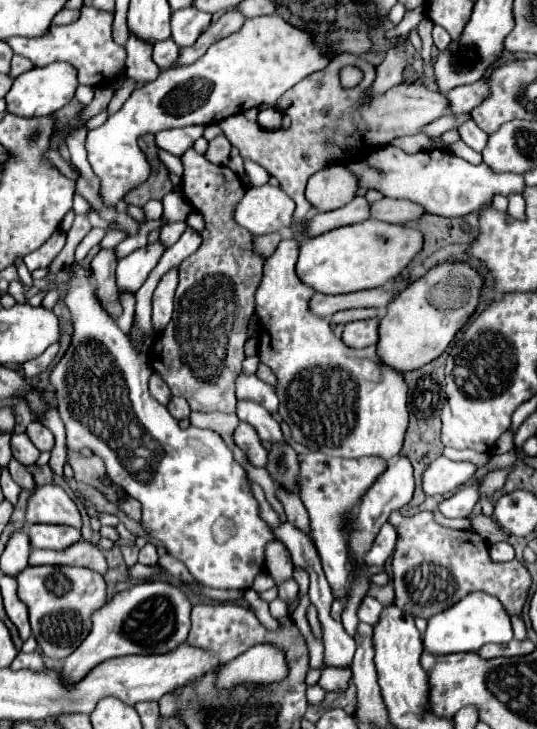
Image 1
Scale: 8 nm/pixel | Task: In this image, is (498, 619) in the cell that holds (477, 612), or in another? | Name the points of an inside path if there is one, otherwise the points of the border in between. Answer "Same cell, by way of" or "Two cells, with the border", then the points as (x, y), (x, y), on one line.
Same cell, by way of (488, 618)

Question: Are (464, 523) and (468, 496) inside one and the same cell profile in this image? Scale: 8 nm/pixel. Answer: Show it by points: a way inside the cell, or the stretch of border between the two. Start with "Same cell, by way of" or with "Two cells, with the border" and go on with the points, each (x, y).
Two cells, with the border (437, 509), (446, 518), (457, 519), (469, 517)

